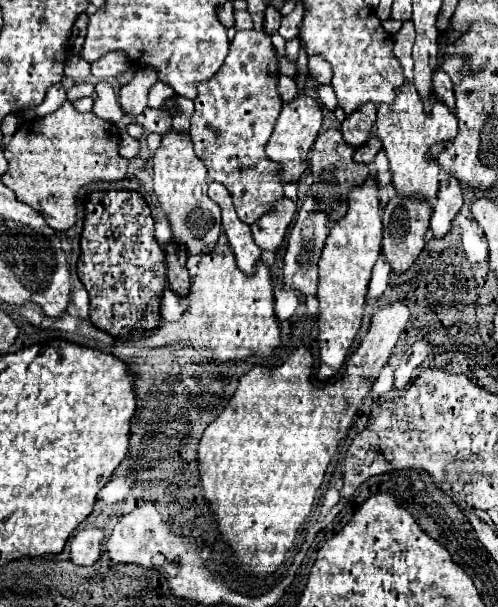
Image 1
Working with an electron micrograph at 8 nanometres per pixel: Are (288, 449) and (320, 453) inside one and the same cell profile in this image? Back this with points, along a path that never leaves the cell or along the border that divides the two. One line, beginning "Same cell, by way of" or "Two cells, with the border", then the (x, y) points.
Same cell, by way of (305, 448)

